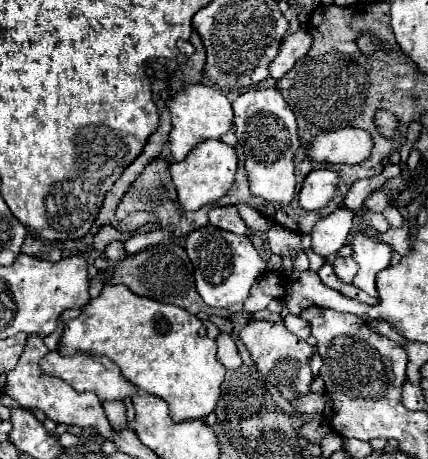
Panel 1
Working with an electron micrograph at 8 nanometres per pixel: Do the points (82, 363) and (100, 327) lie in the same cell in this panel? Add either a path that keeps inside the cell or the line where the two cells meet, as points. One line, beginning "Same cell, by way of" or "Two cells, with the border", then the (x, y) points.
Two cells, with the border (58, 349), (58, 352), (63, 355), (85, 352), (109, 358), (119, 368), (124, 378), (129, 383), (132, 383), (140, 392)

